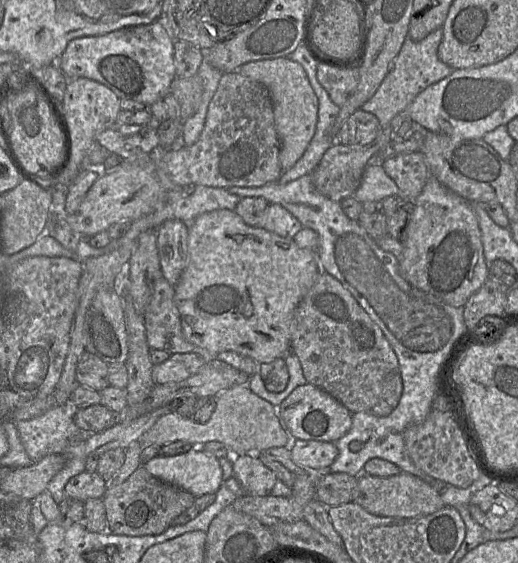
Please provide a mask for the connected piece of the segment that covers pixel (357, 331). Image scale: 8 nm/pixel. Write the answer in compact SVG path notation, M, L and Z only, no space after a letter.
M325 271L321 272L295 310L291 351L298 357L307 383L330 394L351 413L366 412L384 417L399 403L403 384L398 358L389 341L354 296Z

